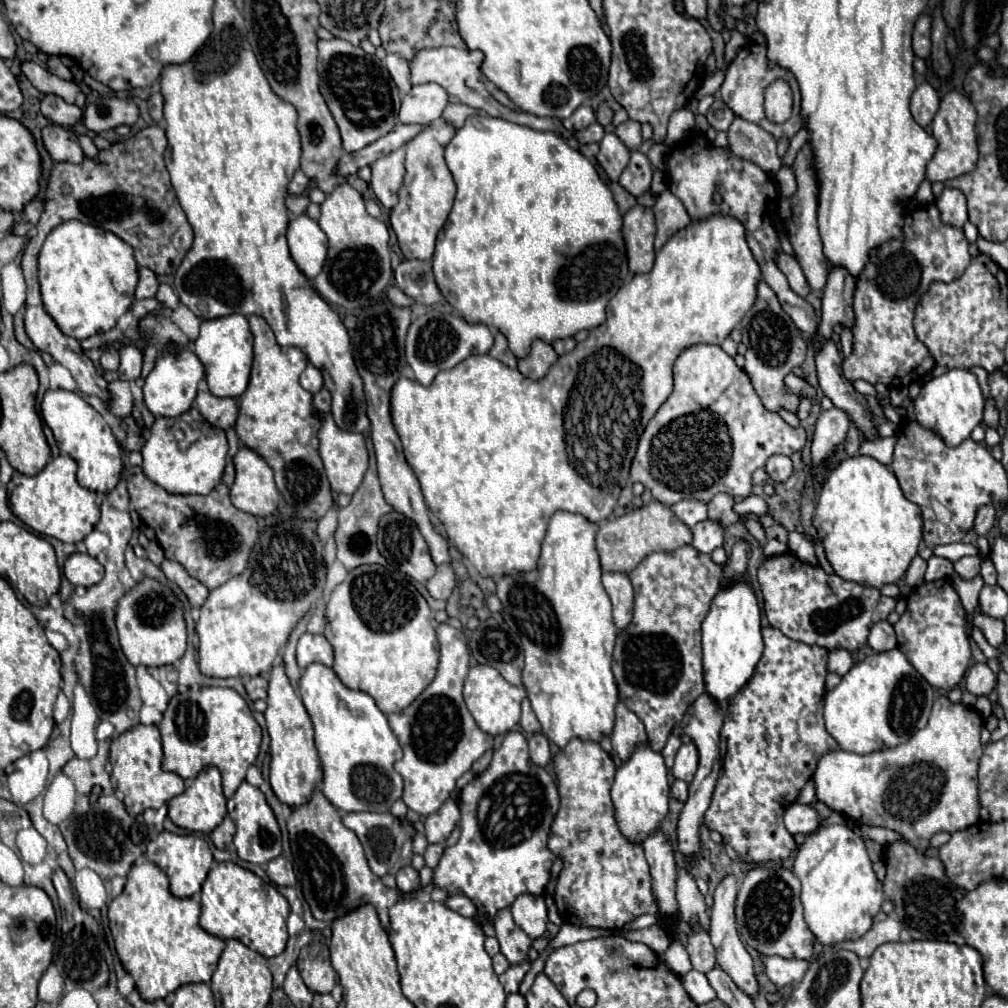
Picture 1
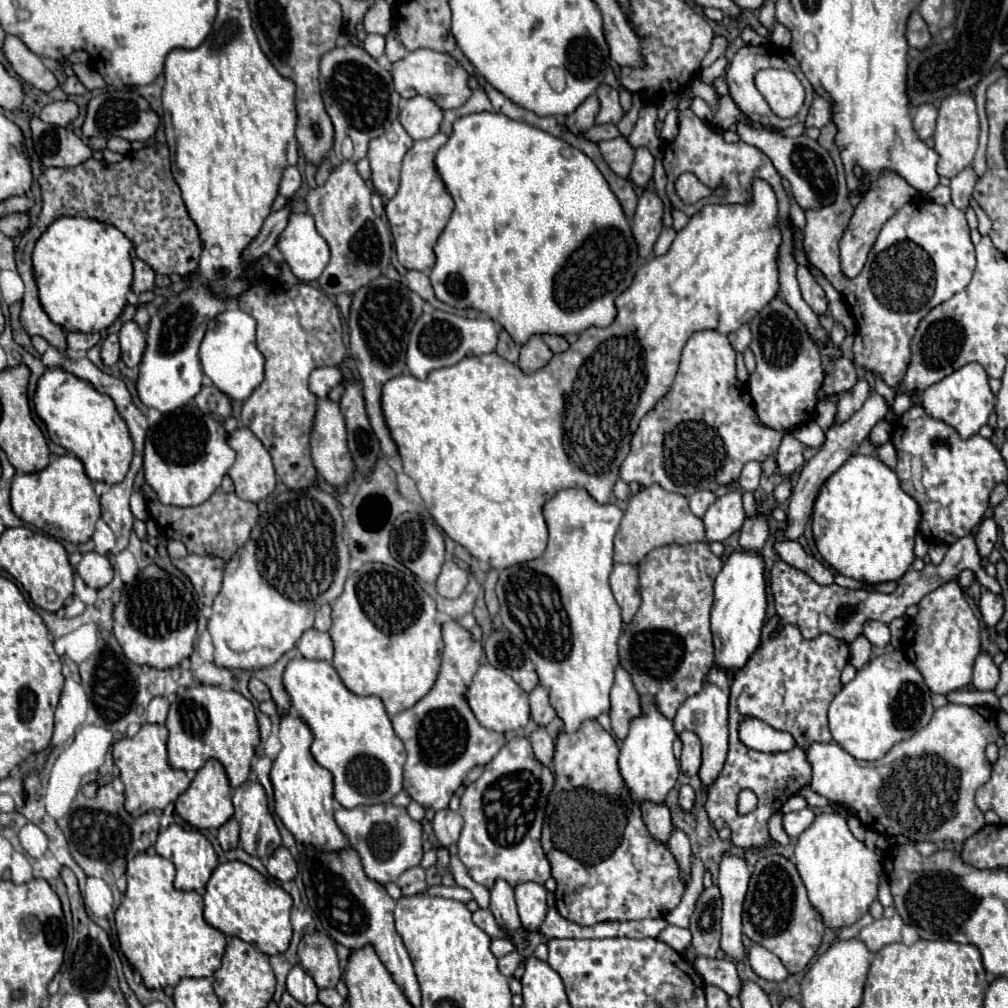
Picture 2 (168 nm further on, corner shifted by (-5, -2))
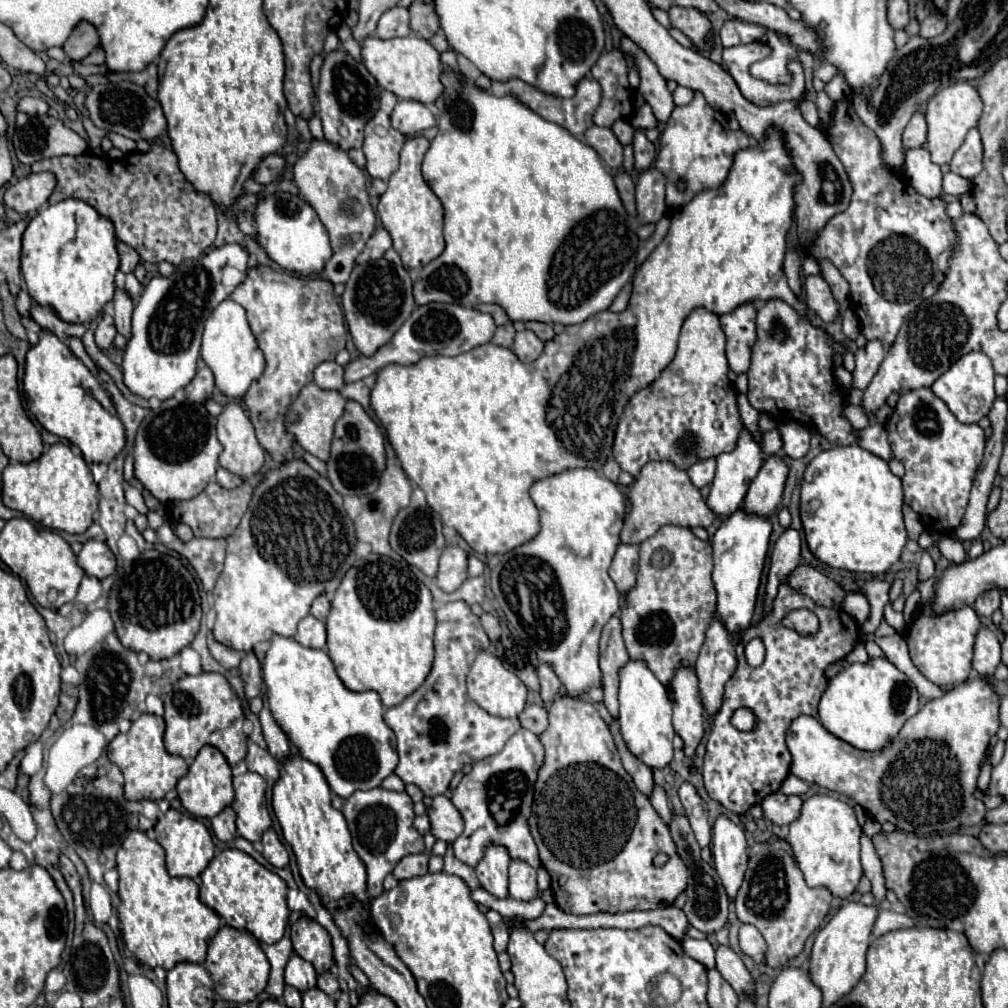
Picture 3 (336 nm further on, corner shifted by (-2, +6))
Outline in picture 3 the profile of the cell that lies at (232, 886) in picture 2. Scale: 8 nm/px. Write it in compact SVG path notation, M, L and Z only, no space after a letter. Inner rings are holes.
M224 849L210 861L200 877L200 901L214 909L230 927L252 933L260 943L282 939L290 917L290 909L286 905L288 887L274 871L266 869L240 849Z

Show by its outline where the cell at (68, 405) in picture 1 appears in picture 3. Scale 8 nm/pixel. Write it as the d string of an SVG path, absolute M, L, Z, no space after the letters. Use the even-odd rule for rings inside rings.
M42 329L38 333L38 343L28 349L22 383L24 383L24 399L28 399L30 413L38 419L38 423L44 429L48 429L50 433L64 437L72 445L80 447L86 463L108 463L124 449L124 443L126 443L124 425L116 415L116 409L114 409L114 403L112 403L108 391L88 371L88 367L78 357L74 357L74 353L68 349L68 345L64 345L52 331Z

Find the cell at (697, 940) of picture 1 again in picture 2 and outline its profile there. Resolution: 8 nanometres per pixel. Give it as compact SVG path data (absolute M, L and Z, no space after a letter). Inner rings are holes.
M717 885L703 889L691 915L691 947L701 957L717 957L721 939L721 895Z

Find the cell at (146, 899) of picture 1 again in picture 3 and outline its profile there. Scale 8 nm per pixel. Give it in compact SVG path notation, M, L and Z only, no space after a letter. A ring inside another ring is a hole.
M132 831L116 855L116 869L120 875L120 905L118 905L118 919L124 943L128 951L132 951L138 961L154 967L164 967L170 971L180 961L190 963L204 963L206 949L214 933L220 929L220 917L214 909L206 907L198 899L198 885L188 877L170 877L164 863L164 849L158 841L150 839L144 831Z

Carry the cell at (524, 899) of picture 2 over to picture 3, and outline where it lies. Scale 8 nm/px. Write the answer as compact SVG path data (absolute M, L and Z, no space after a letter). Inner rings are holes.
M512 859L510 861L510 897L518 901L530 901L538 897L538 885L536 885L536 869L530 867L526 861Z

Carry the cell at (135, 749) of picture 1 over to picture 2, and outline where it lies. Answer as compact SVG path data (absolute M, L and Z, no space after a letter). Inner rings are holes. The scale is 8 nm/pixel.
M143 725L135 737L123 737L113 743L113 759L119 767L119 777L125 785L125 809L133 817L147 811L165 809L181 793L187 791L191 779L181 769L171 769L167 763L167 729L165 725Z

